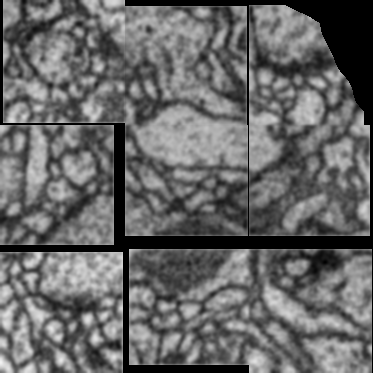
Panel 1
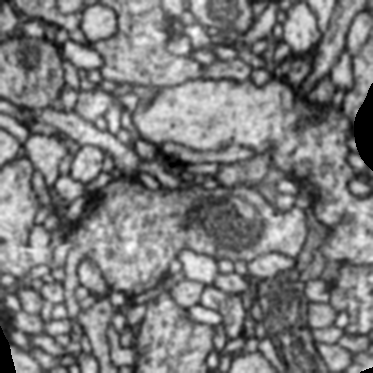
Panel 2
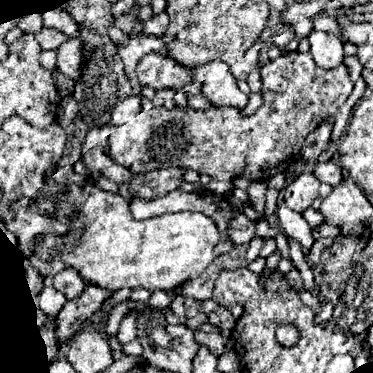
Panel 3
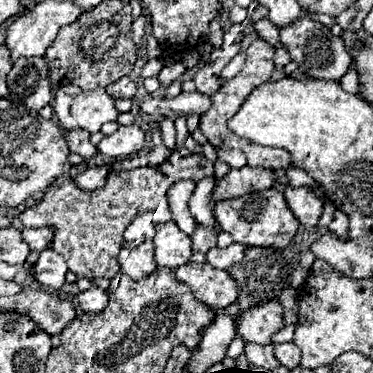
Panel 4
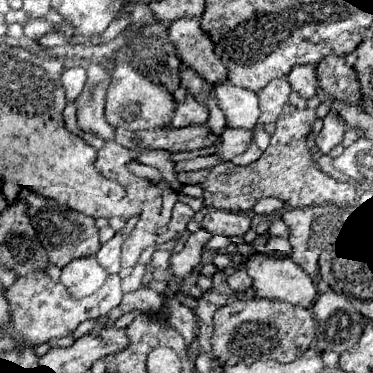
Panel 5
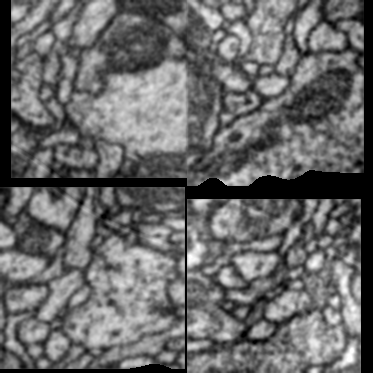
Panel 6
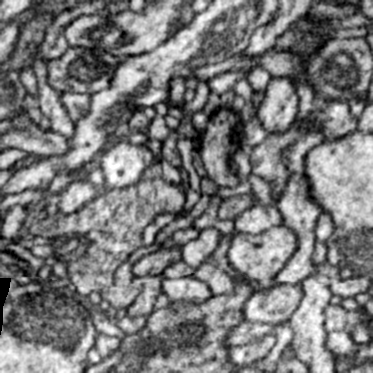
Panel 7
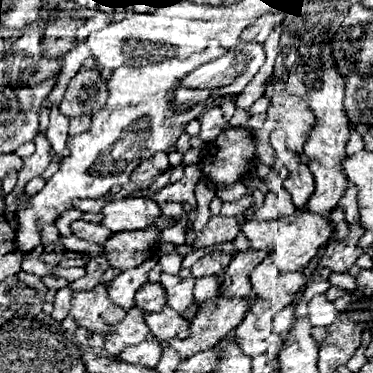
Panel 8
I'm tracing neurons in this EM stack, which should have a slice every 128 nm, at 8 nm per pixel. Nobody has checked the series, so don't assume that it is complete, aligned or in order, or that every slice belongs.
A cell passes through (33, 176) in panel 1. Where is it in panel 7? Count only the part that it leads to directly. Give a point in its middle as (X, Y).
(75, 103)

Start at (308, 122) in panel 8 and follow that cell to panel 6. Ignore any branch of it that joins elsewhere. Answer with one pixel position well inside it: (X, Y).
(100, 12)

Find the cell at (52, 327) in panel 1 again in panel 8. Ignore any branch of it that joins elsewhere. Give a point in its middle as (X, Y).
(150, 353)

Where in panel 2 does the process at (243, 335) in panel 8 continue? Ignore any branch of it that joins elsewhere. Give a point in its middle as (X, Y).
(230, 305)

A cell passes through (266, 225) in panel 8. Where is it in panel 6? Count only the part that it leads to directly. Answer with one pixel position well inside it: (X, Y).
(67, 156)

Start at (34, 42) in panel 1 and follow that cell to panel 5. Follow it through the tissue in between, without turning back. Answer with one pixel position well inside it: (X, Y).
(273, 330)

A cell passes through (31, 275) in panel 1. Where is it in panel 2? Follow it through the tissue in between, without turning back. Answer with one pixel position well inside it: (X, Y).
(94, 321)

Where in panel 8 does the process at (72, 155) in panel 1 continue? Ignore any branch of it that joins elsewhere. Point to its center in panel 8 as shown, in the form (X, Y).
(128, 214)

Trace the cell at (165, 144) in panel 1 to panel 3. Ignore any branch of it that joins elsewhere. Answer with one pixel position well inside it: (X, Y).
(61, 221)

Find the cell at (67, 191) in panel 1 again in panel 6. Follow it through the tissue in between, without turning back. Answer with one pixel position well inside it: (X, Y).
(227, 277)

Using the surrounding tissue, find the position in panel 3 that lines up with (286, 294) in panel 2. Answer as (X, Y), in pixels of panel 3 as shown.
(96, 82)

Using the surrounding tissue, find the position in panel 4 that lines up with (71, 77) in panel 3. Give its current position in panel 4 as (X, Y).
(284, 309)

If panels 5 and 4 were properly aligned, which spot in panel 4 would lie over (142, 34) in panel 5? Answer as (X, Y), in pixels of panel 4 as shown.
(272, 273)

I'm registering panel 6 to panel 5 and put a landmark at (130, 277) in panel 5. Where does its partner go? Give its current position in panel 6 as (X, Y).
(36, 28)

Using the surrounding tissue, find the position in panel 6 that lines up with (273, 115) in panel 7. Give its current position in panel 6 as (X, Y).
(85, 48)

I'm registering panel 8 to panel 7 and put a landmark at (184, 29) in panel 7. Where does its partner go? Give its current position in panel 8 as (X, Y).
(194, 57)

